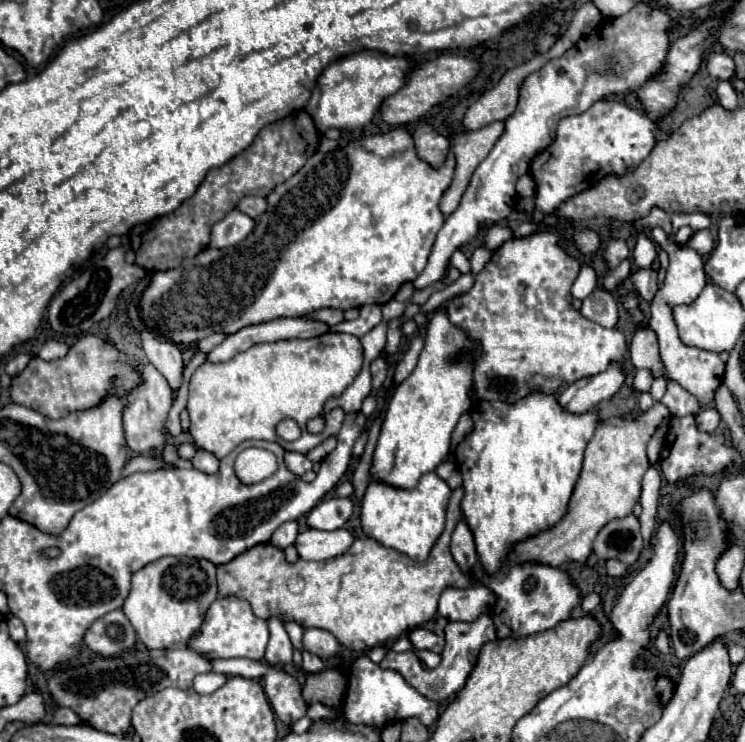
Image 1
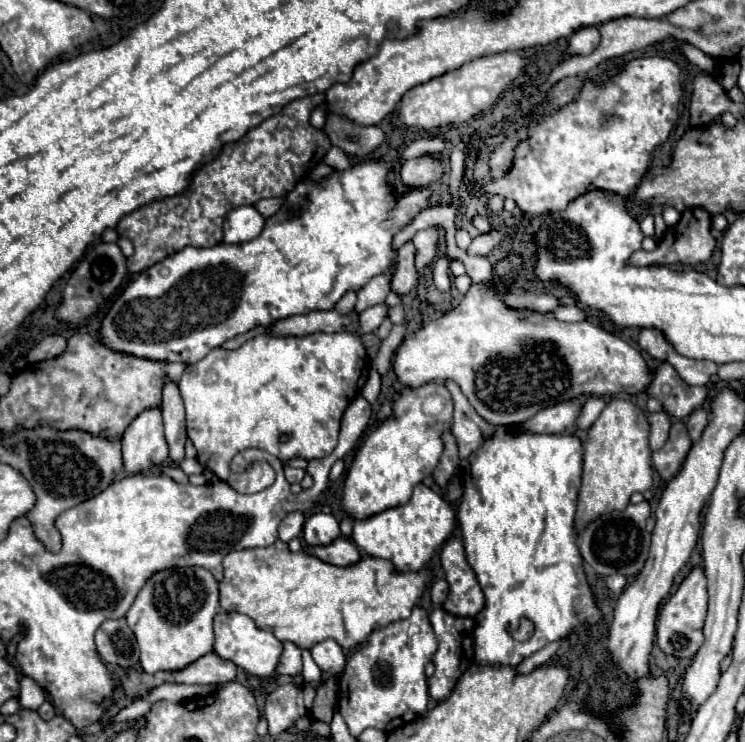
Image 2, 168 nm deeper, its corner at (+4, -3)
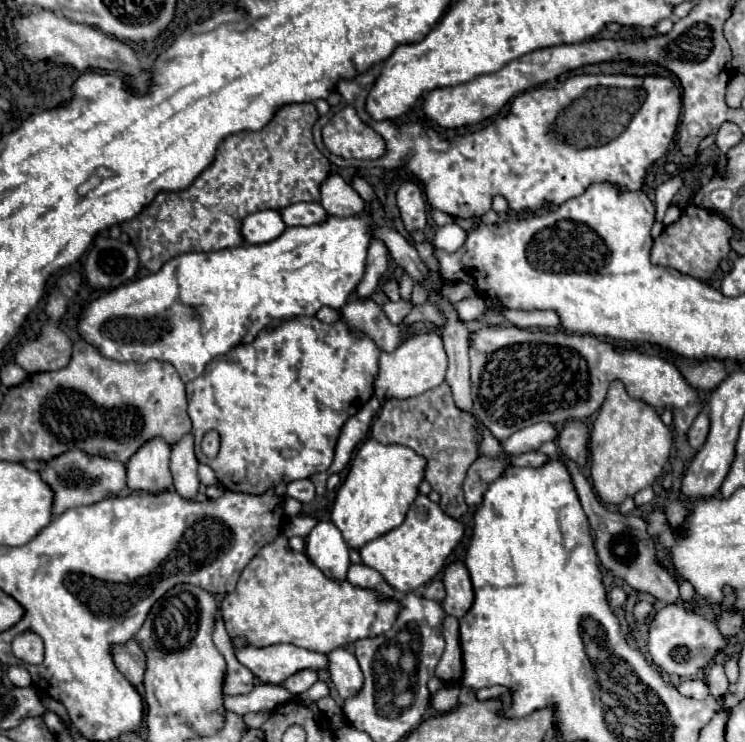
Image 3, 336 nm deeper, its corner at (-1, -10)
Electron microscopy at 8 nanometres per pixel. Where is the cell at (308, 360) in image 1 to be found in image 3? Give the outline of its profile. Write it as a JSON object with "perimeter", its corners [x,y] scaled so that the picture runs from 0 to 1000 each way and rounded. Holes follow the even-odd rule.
{"perimeter":[[[393,427],[372,441],[353,443],[340,462],[286,484],[270,508],[251,516],[264,621],[278,624],[302,659],[340,667],[374,651],[391,651],[391,646],[415,646],[423,637],[439,635],[447,624],[447,605],[460,570],[482,554],[485,532],[487,543],[501,532],[509,476],[501,457],[485,446],[471,446],[463,433],[442,438],[426,427]],[[283,578],[297,586],[297,605],[289,619],[270,611],[270,592]]]}

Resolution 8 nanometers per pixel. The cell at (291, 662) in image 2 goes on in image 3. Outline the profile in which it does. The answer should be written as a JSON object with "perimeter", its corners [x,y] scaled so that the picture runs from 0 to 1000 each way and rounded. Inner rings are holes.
{"perimeter":[[[401,904],[401,907],[391,910],[391,912],[380,920],[380,926],[383,926],[388,934],[393,934],[393,937],[404,937],[404,934],[412,931],[423,918],[426,918],[426,907],[423,907],[423,904]]]}

